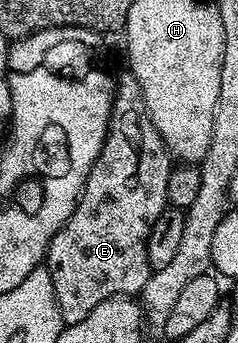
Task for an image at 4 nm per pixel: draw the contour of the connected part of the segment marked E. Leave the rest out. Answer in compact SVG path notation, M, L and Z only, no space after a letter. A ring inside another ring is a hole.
M124 72L116 82L116 99L112 101L112 115L108 121L108 135L102 144L102 152L86 180L80 199L66 224L50 240L46 265L54 284L54 296L58 300L58 312L64 326L82 324L102 300L141 293L153 268L146 256L146 240L154 222L168 206L166 184L170 184L170 172L174 159L169 154L158 128L150 120L138 88L138 80L130 72Z

